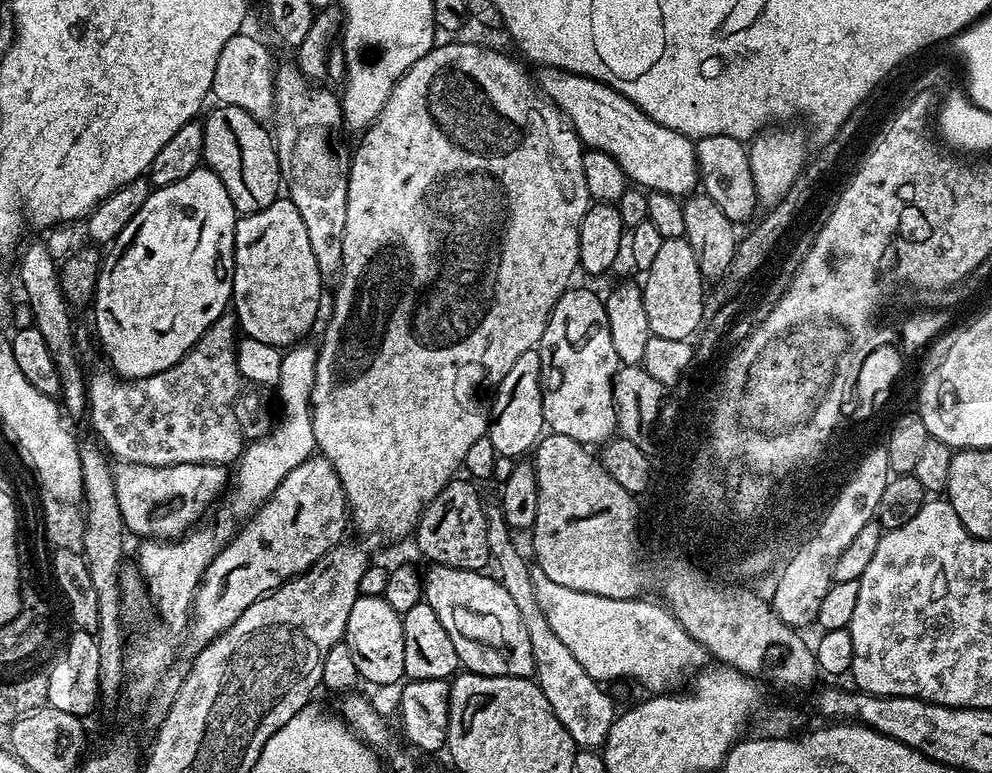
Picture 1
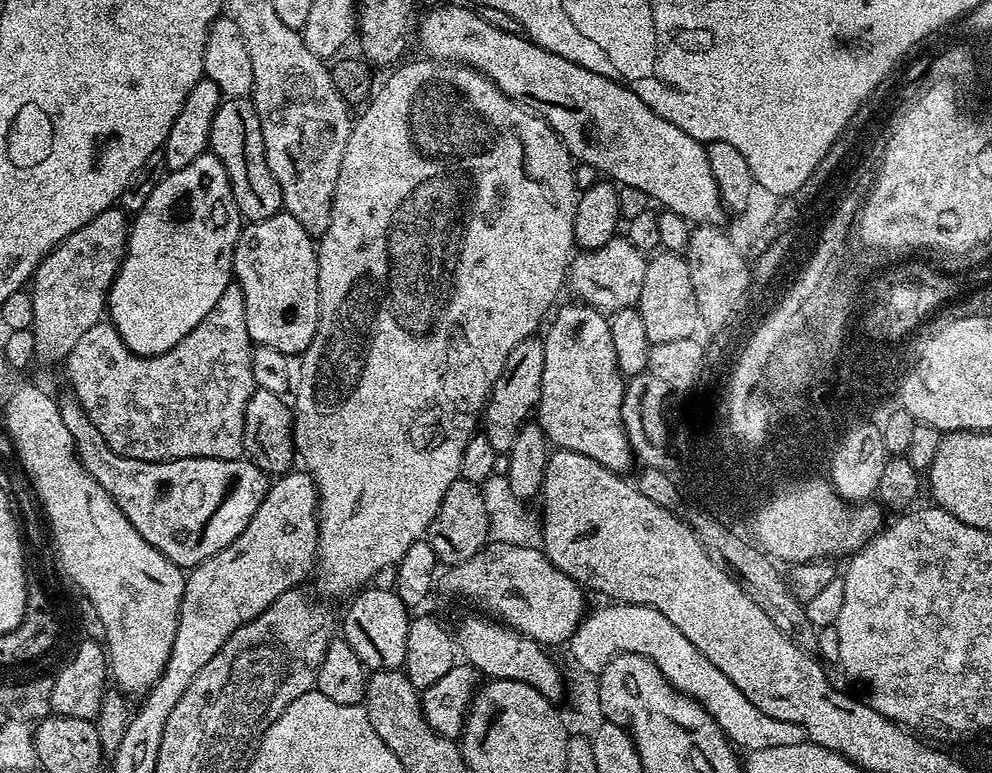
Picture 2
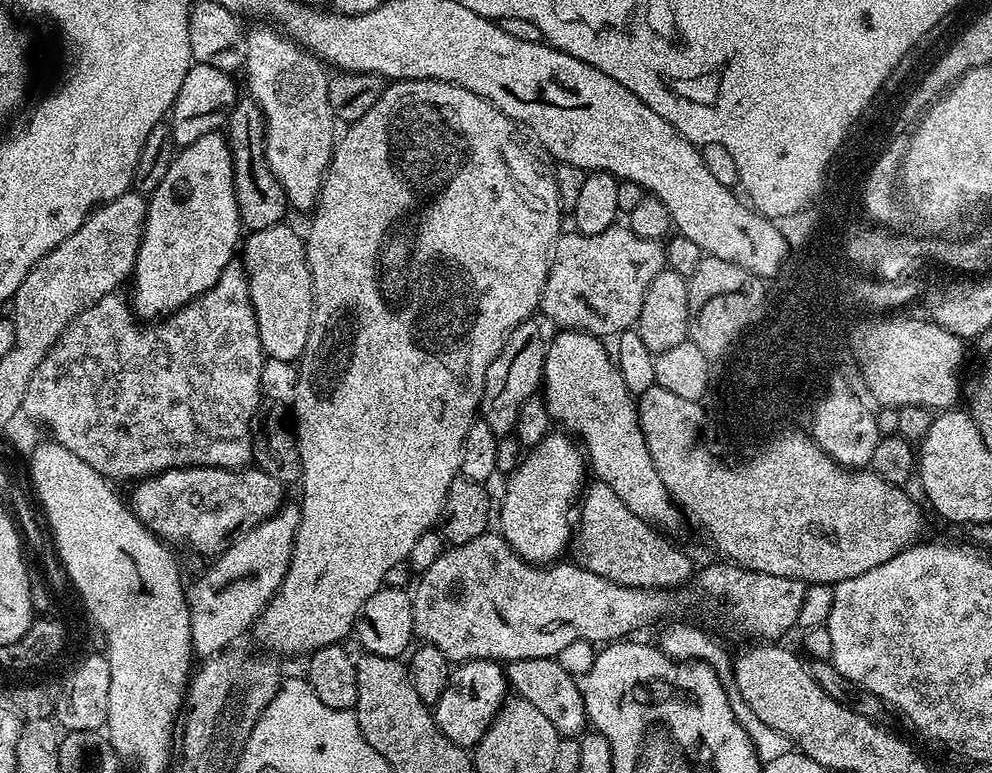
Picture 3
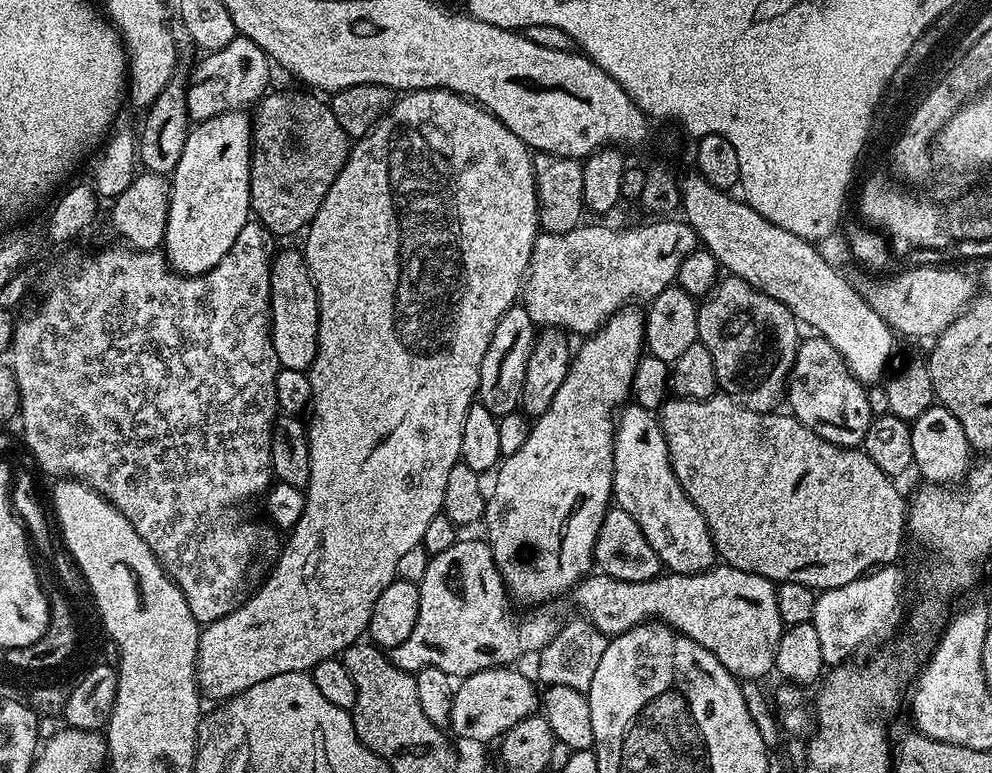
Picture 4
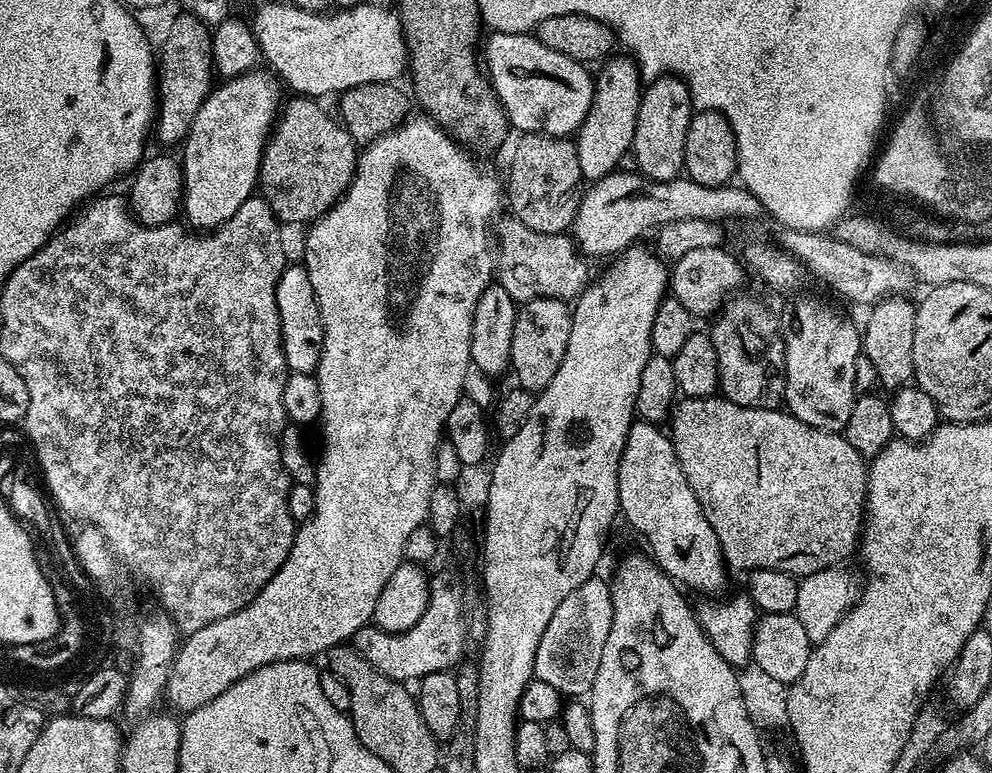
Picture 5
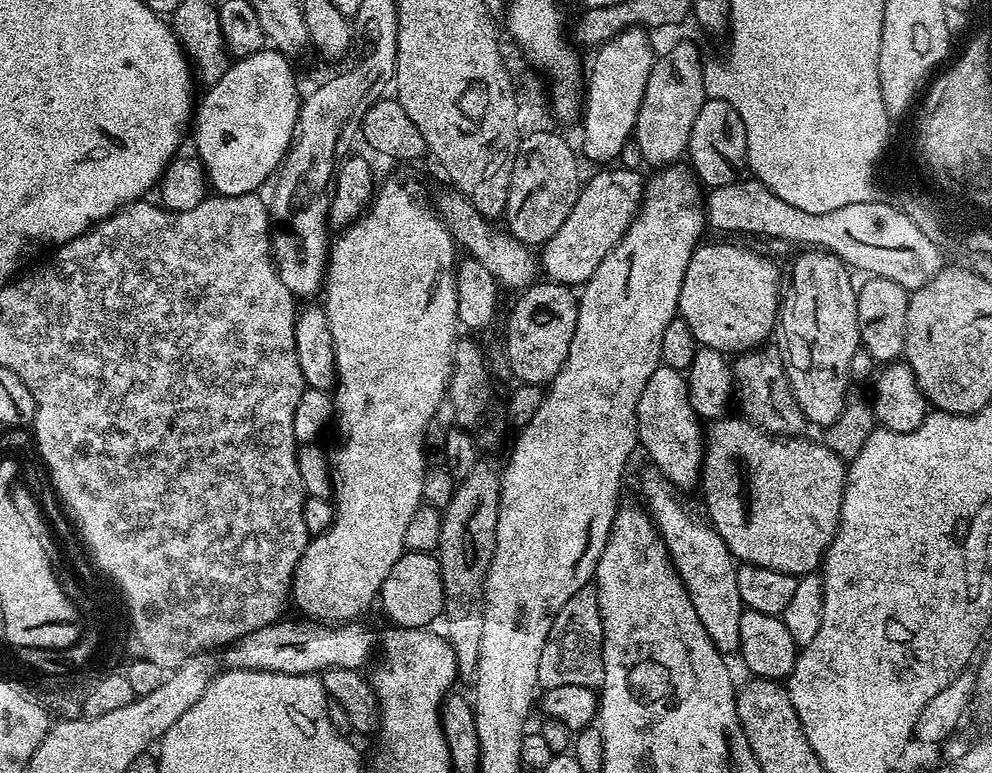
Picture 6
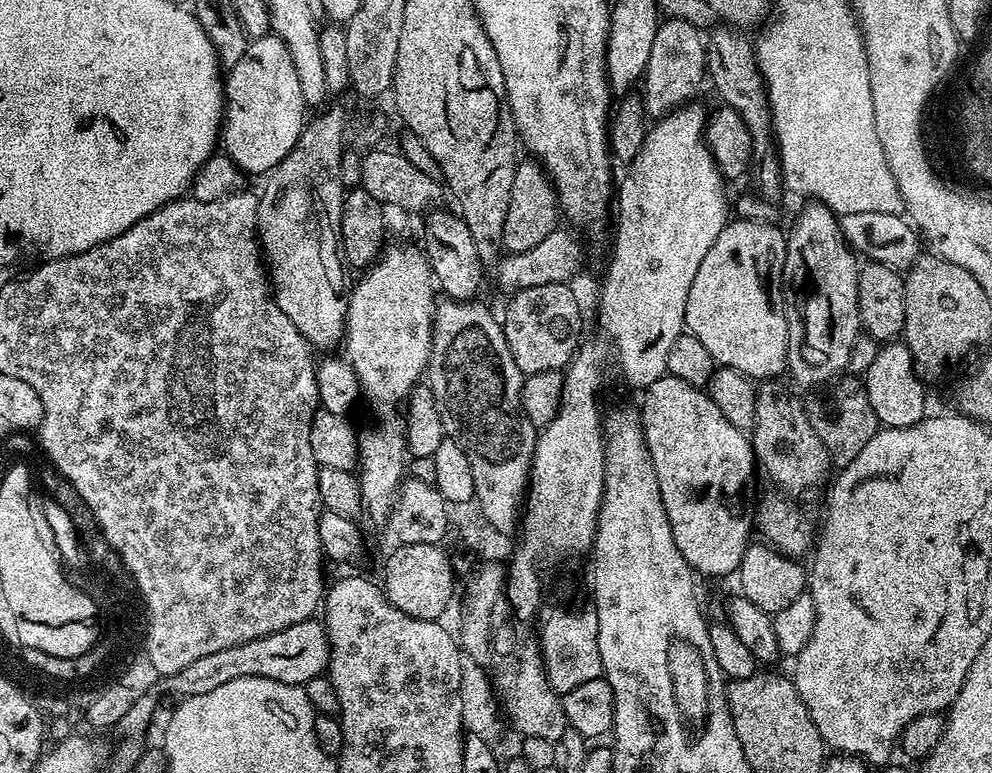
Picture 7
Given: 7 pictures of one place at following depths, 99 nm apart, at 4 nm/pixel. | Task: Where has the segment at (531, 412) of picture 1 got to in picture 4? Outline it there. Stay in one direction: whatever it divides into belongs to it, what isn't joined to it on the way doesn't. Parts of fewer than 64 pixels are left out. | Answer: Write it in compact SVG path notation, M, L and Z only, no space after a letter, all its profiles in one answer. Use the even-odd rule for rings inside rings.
M513 306L510 310L506 310L498 326L494 326L490 344L482 354L478 400L486 406L486 410L490 410L490 414L494 414L497 418L517 411L520 395L524 392L526 362L530 358L530 350L536 343L537 335L537 325L532 323L530 314L526 314L522 306Z

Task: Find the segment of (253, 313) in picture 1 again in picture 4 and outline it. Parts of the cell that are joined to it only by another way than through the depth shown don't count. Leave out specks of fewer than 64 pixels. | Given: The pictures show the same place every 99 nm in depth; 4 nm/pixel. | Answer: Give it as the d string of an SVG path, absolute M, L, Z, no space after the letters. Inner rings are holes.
M299 247L277 251L272 258L270 274L270 323L272 325L272 345L277 363L286 369L307 372L314 362L318 342L318 302L316 288L312 285L312 275L304 265L304 254Z

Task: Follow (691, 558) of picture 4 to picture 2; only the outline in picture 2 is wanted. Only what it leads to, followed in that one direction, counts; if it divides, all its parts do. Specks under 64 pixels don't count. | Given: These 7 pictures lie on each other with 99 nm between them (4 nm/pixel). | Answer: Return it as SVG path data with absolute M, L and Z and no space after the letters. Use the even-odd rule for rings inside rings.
M571 303L555 309L552 325L550 320L548 333L543 333L546 362L542 366L540 403L534 412L549 445L586 454L606 470L624 474L634 461L634 453L622 422L626 380L618 370L618 358L614 358L610 320L589 304Z

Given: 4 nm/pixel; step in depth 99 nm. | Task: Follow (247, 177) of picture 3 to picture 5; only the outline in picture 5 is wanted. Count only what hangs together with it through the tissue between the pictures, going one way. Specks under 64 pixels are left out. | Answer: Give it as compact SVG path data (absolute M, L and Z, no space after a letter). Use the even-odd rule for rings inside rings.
M296 94L291 98L293 100L283 101L278 119L268 137L268 145L264 147L258 181L259 195L263 196L270 210L284 226L307 225L329 212L350 186L358 159L358 143L333 113L332 117L326 109L319 108L316 105L319 103L311 96Z

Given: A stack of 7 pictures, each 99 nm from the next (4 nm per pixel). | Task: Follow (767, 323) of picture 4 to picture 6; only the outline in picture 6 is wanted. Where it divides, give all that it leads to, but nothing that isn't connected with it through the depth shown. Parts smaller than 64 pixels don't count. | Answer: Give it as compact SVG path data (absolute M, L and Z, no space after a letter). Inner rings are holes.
M764 351L741 352L731 361L735 403L740 403L739 411L764 432L779 434L785 438L800 436L803 428L806 428L806 421L792 393L785 361L781 353L779 356L776 352Z

